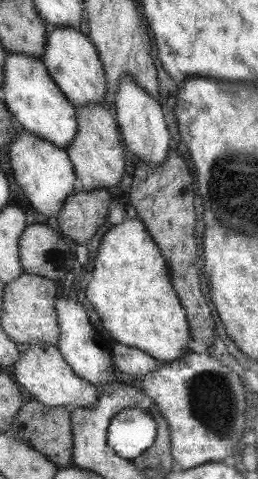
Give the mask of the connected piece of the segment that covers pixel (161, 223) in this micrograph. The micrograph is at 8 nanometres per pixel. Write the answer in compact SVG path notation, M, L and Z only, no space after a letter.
M171 148L160 165L149 166L144 161L134 161L135 168L129 189L131 214L144 225L145 231L153 239L153 243L165 257L169 275L172 279L173 291L180 297L185 309L185 317L189 321L191 338L197 338L209 349L215 333L212 325L210 309L200 293L198 285L198 269L196 269L196 241L194 241L194 209L192 209L192 177L182 157Z

